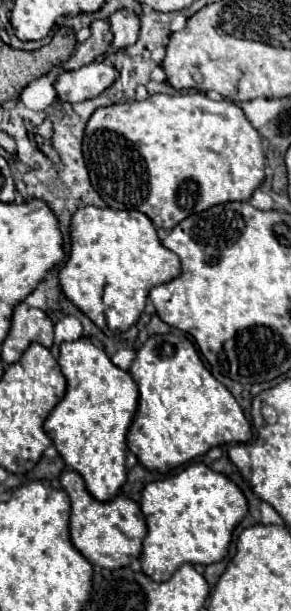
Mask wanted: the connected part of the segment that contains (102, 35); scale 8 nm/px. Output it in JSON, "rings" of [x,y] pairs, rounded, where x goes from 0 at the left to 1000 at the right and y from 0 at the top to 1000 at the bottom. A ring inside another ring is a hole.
{"rings":[[[330,31],[309,38],[309,51],[316,57],[268,74],[261,87],[213,106],[220,116],[254,116],[275,113],[316,100],[330,100],[337,93],[351,93],[357,87],[371,87],[378,74],[385,74],[385,51],[378,51],[378,38]]]}

